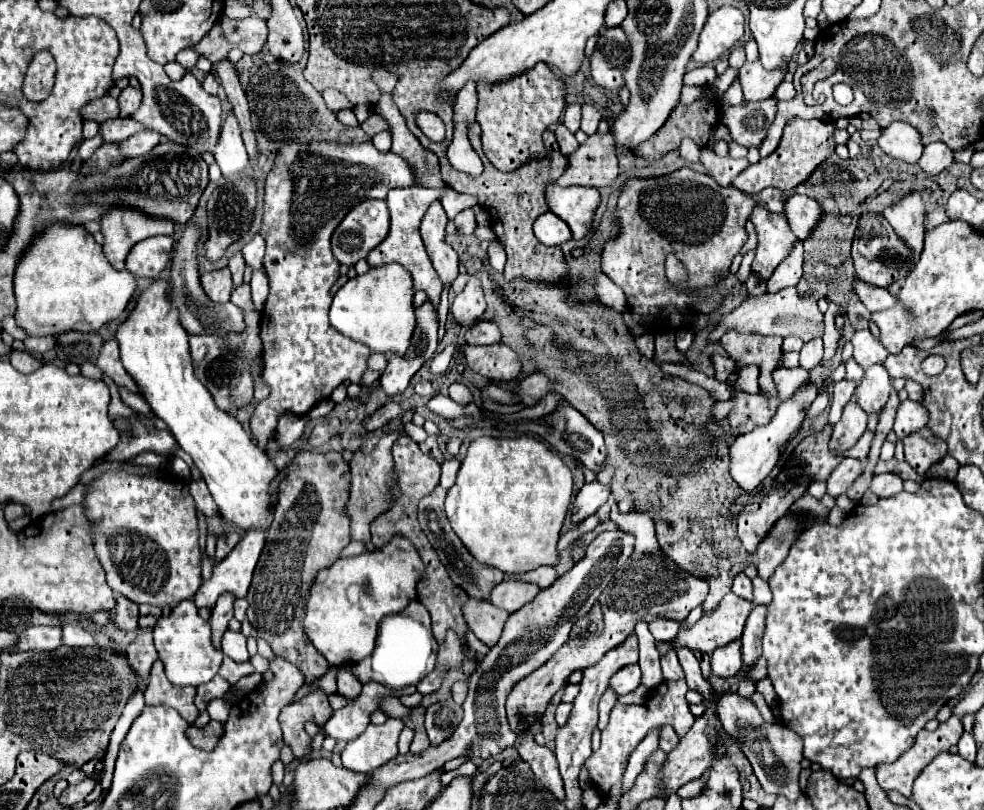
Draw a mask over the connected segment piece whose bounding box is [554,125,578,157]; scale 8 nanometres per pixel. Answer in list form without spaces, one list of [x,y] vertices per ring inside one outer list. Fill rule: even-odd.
[[[558,125],[554,133],[556,133],[558,145],[560,145],[560,153],[562,153],[564,157],[568,157],[570,153],[574,153],[574,151],[578,149],[578,141],[576,141],[576,137],[574,137],[572,133],[568,133],[564,125]]]

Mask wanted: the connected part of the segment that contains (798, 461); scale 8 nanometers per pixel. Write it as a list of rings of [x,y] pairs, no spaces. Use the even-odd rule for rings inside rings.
[[[826,425],[822,431],[804,437],[804,439],[796,445],[796,449],[792,451],[792,455],[786,459],[784,467],[780,469],[778,477],[776,477],[774,483],[772,483],[772,489],[764,495],[764,499],[762,499],[760,503],[744,505],[742,511],[738,513],[738,537],[740,537],[740,541],[744,543],[744,547],[746,547],[750,553],[754,553],[754,549],[756,549],[758,543],[760,543],[760,539],[768,533],[768,527],[772,527],[772,523],[774,523],[776,519],[780,519],[780,515],[784,515],[784,513],[794,505],[794,501],[798,501],[798,499],[806,493],[806,489],[808,489],[808,485],[810,485],[812,481],[826,481],[828,475],[832,473],[832,469],[834,469],[844,457],[854,457],[854,459],[864,461],[864,459],[868,457],[868,451],[870,451],[870,445],[872,445],[874,435],[876,435],[876,431],[866,429],[866,433],[858,439],[858,443],[856,443],[852,449],[840,453],[840,455],[836,455],[836,453],[828,447],[830,437],[832,437],[832,425]]]

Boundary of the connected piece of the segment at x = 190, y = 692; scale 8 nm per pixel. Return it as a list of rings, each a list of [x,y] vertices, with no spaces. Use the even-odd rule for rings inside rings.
[[[156,661],[152,665],[144,697],[146,697],[146,705],[168,705],[168,707],[174,707],[180,715],[184,715],[184,719],[188,723],[194,723],[194,719],[198,717],[198,709],[194,705],[196,687],[172,685],[166,679],[164,665],[160,661]]]

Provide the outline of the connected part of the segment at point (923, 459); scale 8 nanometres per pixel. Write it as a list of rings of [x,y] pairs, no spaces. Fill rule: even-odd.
[[[928,429],[918,431],[916,435],[910,435],[902,443],[904,443],[904,453],[906,453],[906,463],[910,463],[912,469],[922,479],[926,477],[926,471],[930,469],[930,465],[938,463],[946,455],[944,439],[936,437]]]

